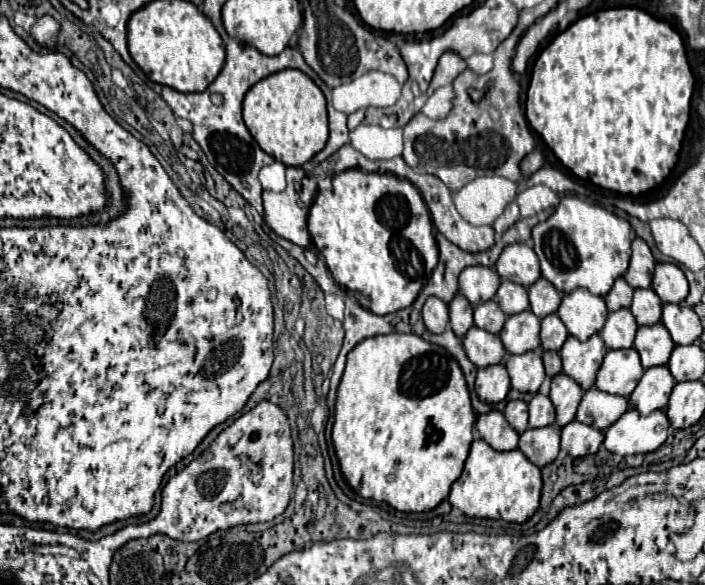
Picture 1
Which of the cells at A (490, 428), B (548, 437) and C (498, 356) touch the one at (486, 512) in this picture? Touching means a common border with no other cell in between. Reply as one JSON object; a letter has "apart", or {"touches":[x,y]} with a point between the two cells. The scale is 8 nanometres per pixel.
{"A":{"touches":[493,448]},"B":{"touches":[528,459]},"C":"apart"}

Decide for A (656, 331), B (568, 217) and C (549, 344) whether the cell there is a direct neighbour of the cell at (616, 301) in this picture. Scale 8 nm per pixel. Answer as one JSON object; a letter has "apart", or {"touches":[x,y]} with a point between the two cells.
{"A":"apart","B":{"touches":[612,286]},"C":"apart"}

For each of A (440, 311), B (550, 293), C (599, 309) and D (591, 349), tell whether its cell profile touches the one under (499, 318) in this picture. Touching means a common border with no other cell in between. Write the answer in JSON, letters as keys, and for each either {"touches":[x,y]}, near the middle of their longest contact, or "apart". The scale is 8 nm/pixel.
{"A":"apart","B":"apart","C":"apart","D":"apart"}

